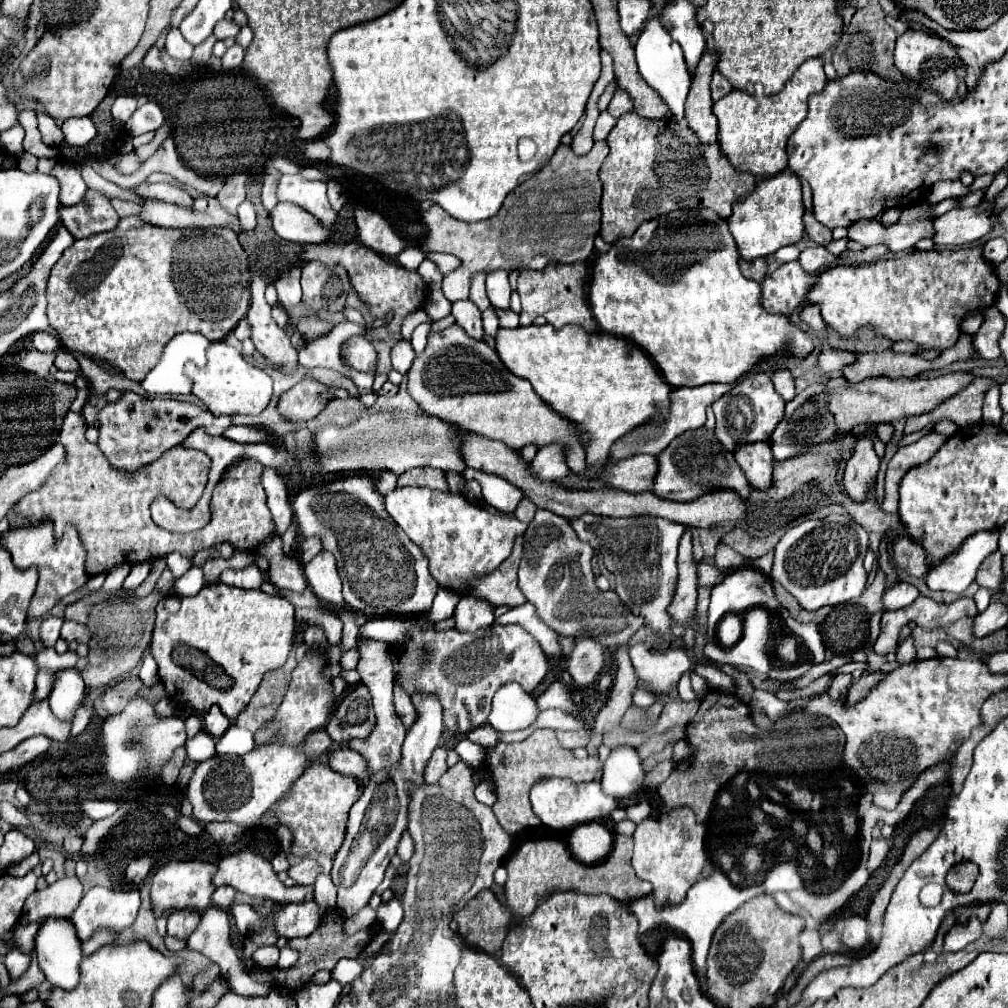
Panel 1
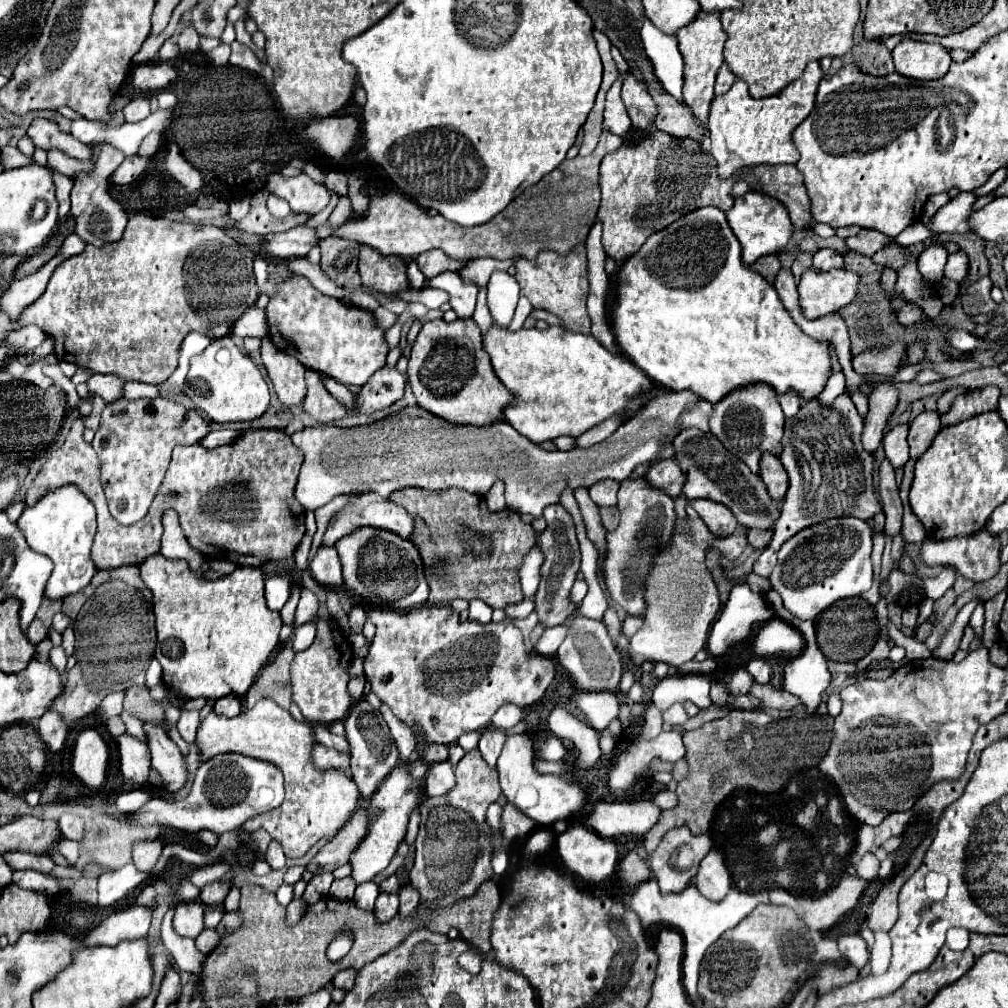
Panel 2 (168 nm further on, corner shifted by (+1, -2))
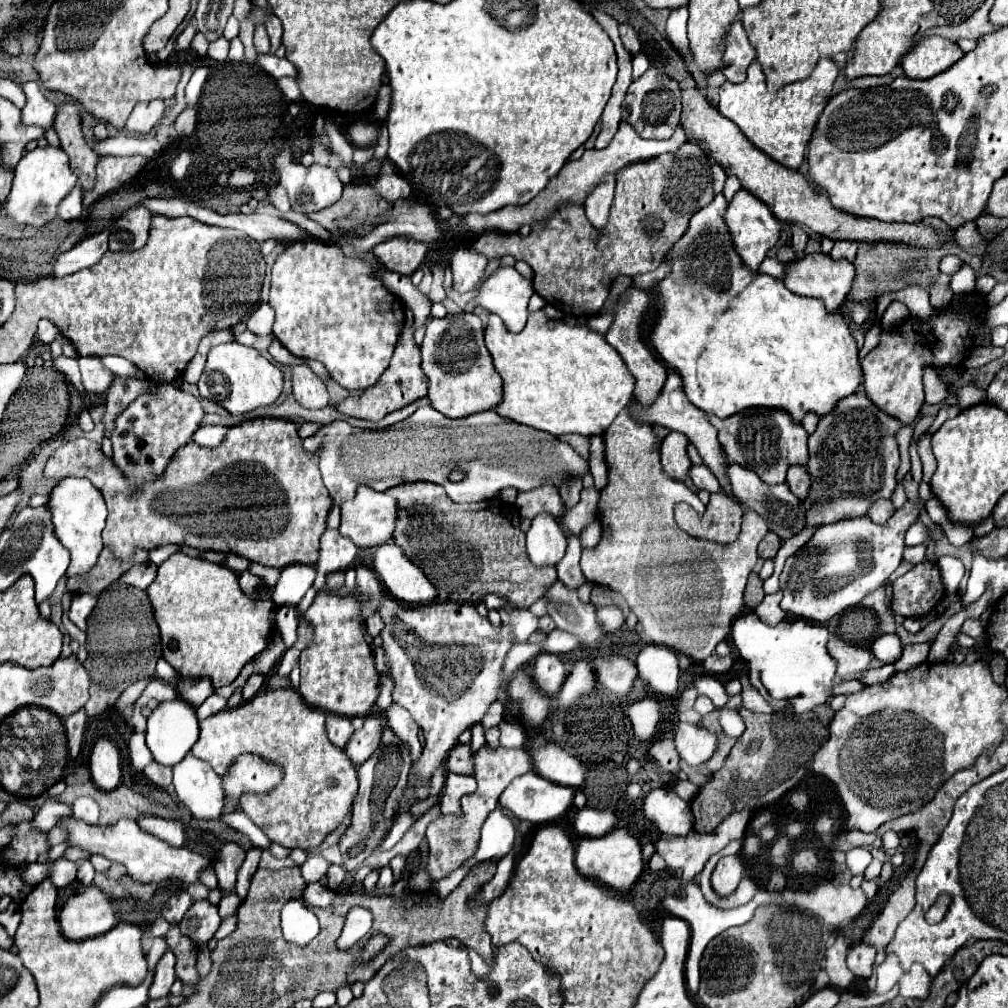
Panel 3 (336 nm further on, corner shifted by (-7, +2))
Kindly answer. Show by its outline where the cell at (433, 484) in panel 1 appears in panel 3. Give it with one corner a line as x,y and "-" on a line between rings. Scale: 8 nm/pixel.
403,483
403,487
393,487
389,491
395,501
399,503
399,523
395,527
395,543
399,543
403,547
403,553
423,569
423,573
427,575
427,579
437,587
437,593
439,593
439,599
441,601
459,601
459,603
479,603
483,601
483,597
487,593
493,593
497,597
503,597
507,599
511,605
515,607
531,607
539,597
543,597
543,593
557,581
557,571
555,567
543,567
543,569
537,569
537,567
531,567
531,561
527,559
527,553
525,553
525,533
521,531
519,527
519,509
513,507
513,505
507,505
507,503
501,503
497,499
493,501
483,501
479,505
461,505
461,503
455,503
449,499
449,495
443,491
443,487
435,485
435,483

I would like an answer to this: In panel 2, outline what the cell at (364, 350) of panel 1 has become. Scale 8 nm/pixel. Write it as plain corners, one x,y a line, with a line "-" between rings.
291,275
279,283
265,313
275,347
299,359
307,369
325,373
343,385
363,387
375,371
385,367
389,347
375,315
319,293
303,275

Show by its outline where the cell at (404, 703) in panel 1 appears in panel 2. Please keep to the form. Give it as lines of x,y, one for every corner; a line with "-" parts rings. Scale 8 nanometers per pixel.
431,745
425,751
425,761
429,765
435,765
435,763
441,763
441,761
447,761
447,759
449,759
449,747
447,745

